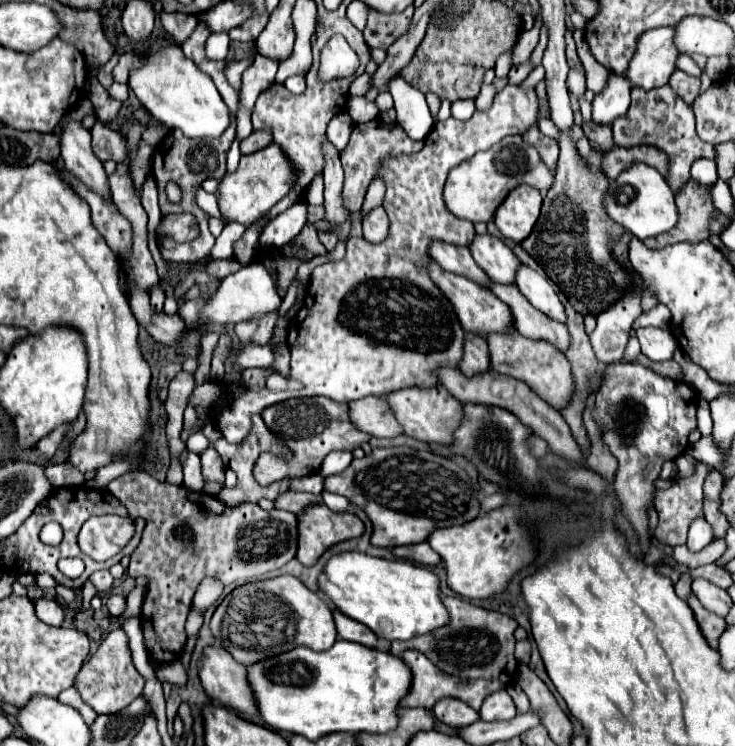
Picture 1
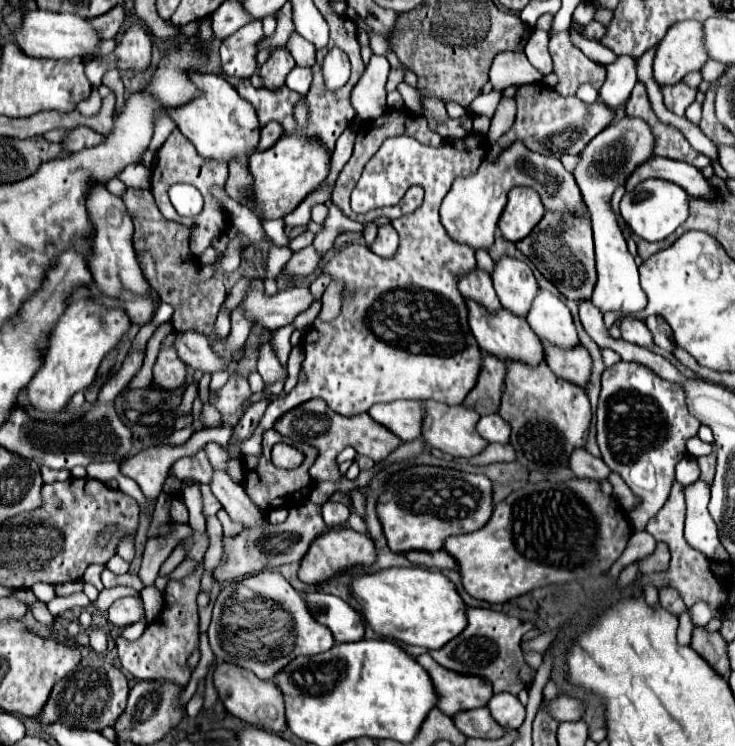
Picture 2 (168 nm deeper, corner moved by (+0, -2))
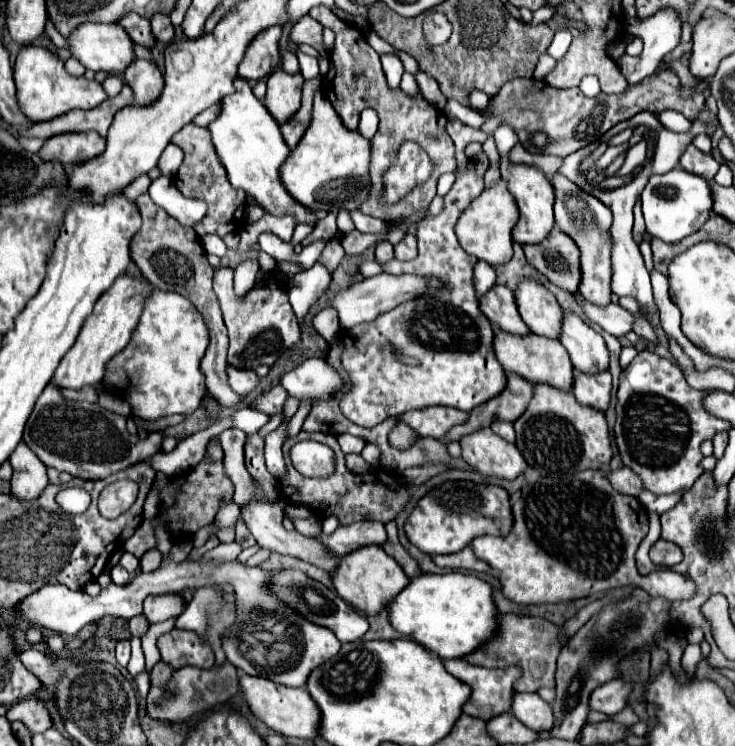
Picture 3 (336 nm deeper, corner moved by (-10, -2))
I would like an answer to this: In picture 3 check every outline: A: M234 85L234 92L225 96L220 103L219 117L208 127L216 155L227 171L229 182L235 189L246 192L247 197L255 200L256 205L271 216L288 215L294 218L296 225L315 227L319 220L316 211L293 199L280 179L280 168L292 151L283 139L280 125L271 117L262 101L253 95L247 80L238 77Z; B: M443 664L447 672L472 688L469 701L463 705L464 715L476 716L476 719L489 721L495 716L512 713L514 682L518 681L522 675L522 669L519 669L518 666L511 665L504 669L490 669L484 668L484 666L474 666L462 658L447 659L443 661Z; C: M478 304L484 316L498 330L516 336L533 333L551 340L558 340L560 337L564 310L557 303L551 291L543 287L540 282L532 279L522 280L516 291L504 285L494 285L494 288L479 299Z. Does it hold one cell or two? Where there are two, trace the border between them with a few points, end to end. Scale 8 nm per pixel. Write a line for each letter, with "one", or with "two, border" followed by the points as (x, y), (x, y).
A: one
B: one
C: two, border (514, 291), (513, 295), (518, 313), (530, 332)

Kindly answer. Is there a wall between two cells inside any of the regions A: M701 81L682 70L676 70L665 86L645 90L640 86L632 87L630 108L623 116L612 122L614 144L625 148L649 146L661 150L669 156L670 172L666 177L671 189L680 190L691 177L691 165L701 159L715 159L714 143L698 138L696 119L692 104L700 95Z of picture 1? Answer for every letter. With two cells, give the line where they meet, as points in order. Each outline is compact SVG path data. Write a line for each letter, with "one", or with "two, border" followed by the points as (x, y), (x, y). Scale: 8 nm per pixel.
A: two, border (667, 85), (678, 97), (691, 105)

